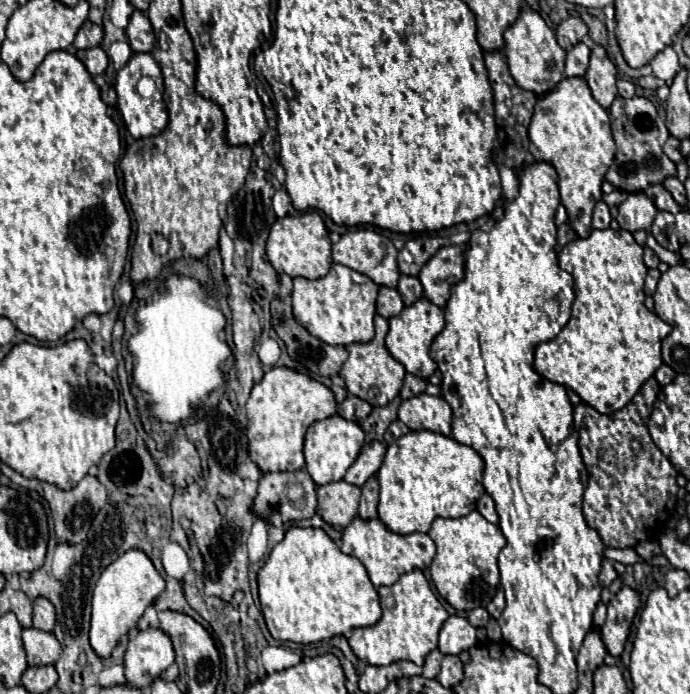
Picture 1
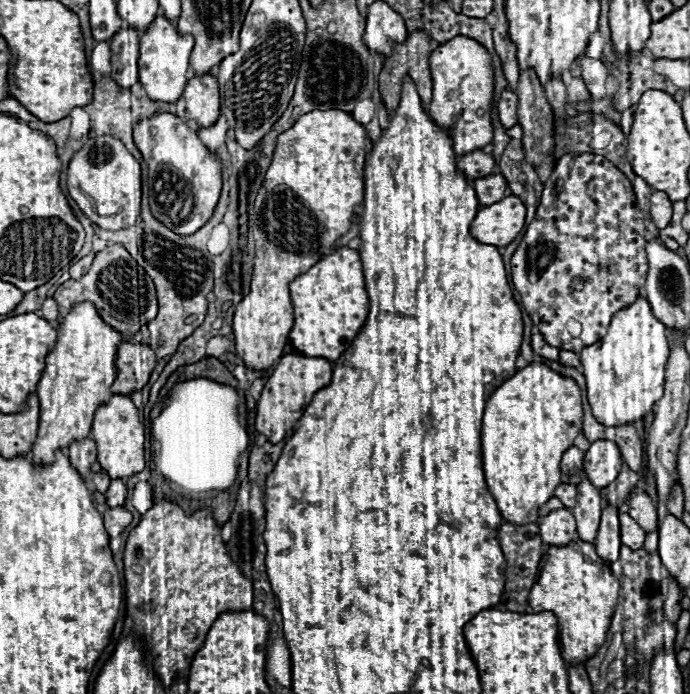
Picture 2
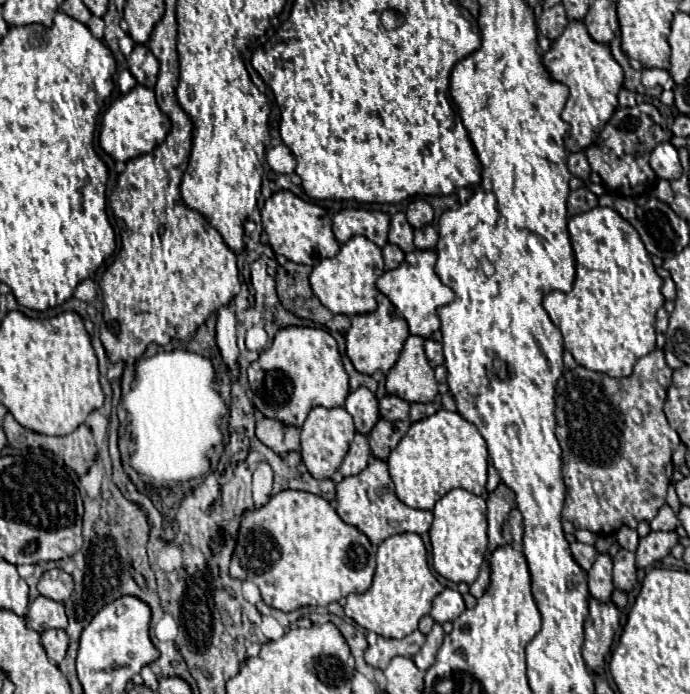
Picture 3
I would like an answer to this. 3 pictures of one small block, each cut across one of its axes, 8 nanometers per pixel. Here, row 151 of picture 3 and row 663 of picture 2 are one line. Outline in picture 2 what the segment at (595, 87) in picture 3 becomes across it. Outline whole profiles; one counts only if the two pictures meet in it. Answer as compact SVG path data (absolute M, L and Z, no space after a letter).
M574 540L574 542L570 542L570 546L550 546L544 550L544 558L540 562L540 572L538 572L536 584L530 590L528 602L530 602L532 612L548 612L550 610L556 614L558 628L560 628L560 640L562 640L562 658L568 664L576 666L576 664L582 664L588 658L592 658L604 644L606 632L610 628L610 620L614 614L616 598L618 598L618 580L612 576L610 566L598 558L596 548L592 544Z

